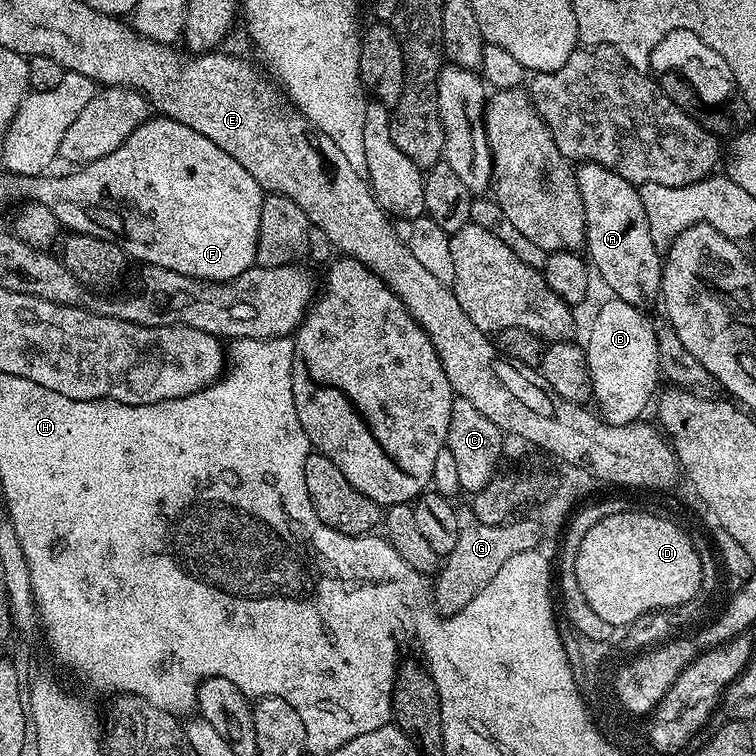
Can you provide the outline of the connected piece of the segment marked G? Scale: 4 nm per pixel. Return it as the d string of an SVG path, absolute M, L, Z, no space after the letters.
M457 507L458 514L458 542L454 550L441 563L438 575L434 580L434 607L442 616L452 616L462 606L466 606L502 570L502 562L514 558L514 554L526 550L537 550L542 541L537 537L537 529L534 524L529 524L527 519L513 518L507 524L498 526L486 526L486 522L478 522L474 518L471 507Z

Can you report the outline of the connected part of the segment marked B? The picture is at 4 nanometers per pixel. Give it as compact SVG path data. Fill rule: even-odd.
M616 297L608 298L598 310L588 334L588 344L584 349L587 354L590 390L596 398L596 410L600 418L610 425L626 425L635 423L639 416L651 405L659 389L661 372L659 368L658 333L655 325L641 313L637 305L630 304Z

